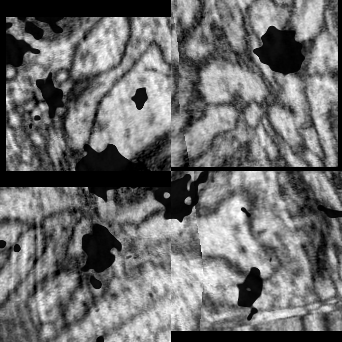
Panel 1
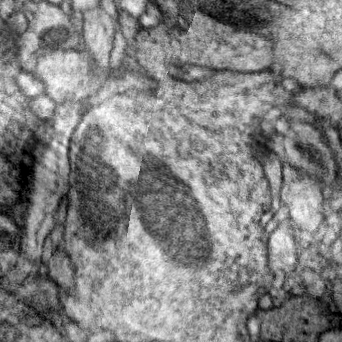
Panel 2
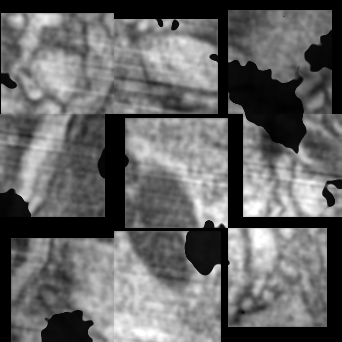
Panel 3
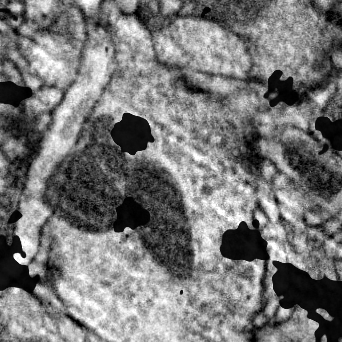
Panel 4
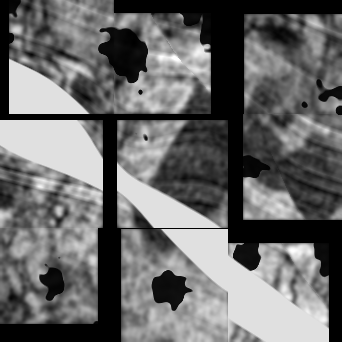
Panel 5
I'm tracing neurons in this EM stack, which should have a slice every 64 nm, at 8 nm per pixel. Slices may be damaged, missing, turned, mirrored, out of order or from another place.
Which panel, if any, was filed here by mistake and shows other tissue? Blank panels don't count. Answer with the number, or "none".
1

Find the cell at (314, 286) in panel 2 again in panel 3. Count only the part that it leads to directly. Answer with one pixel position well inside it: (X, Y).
(290, 269)

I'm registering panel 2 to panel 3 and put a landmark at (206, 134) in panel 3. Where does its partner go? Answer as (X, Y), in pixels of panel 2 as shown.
(191, 118)

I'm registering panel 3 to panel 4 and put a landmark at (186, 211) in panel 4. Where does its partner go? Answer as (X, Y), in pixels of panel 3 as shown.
(196, 214)

